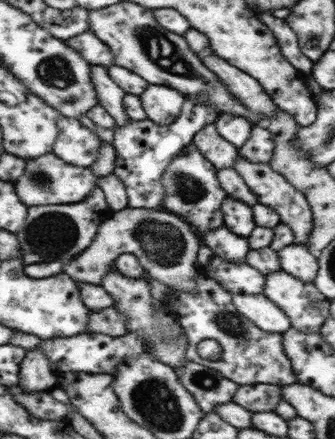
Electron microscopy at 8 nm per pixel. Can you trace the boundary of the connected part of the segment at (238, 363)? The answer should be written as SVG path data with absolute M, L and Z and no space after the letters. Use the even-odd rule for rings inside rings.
M200 271L194 293L170 288L161 303L165 303L165 311L180 323L188 337L186 360L215 369L239 385L261 383L280 386L297 382L295 373L292 373L291 361L283 348L282 334L268 333L242 316L233 304L233 294L215 279ZM208 339L216 340L221 345L223 354L220 359L209 360L199 354L199 343Z

